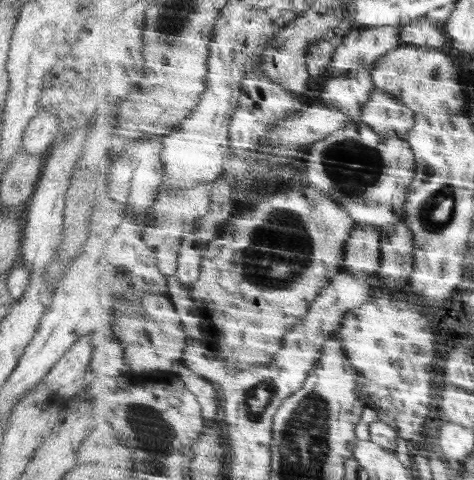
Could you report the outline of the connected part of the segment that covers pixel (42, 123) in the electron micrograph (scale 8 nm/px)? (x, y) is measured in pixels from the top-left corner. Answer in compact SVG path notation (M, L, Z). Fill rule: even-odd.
M38 110L39 113L29 121L22 137L21 148L29 154L45 155L55 141L55 137L62 131L59 119L47 111Z

